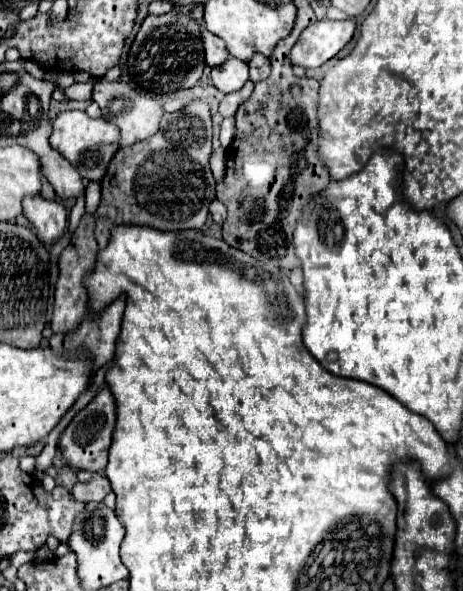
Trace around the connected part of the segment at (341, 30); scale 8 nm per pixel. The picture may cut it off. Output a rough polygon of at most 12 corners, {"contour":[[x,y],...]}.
{"contour":[[317,20],[291,50],[291,62],[317,68],[355,32],[355,20]]}

